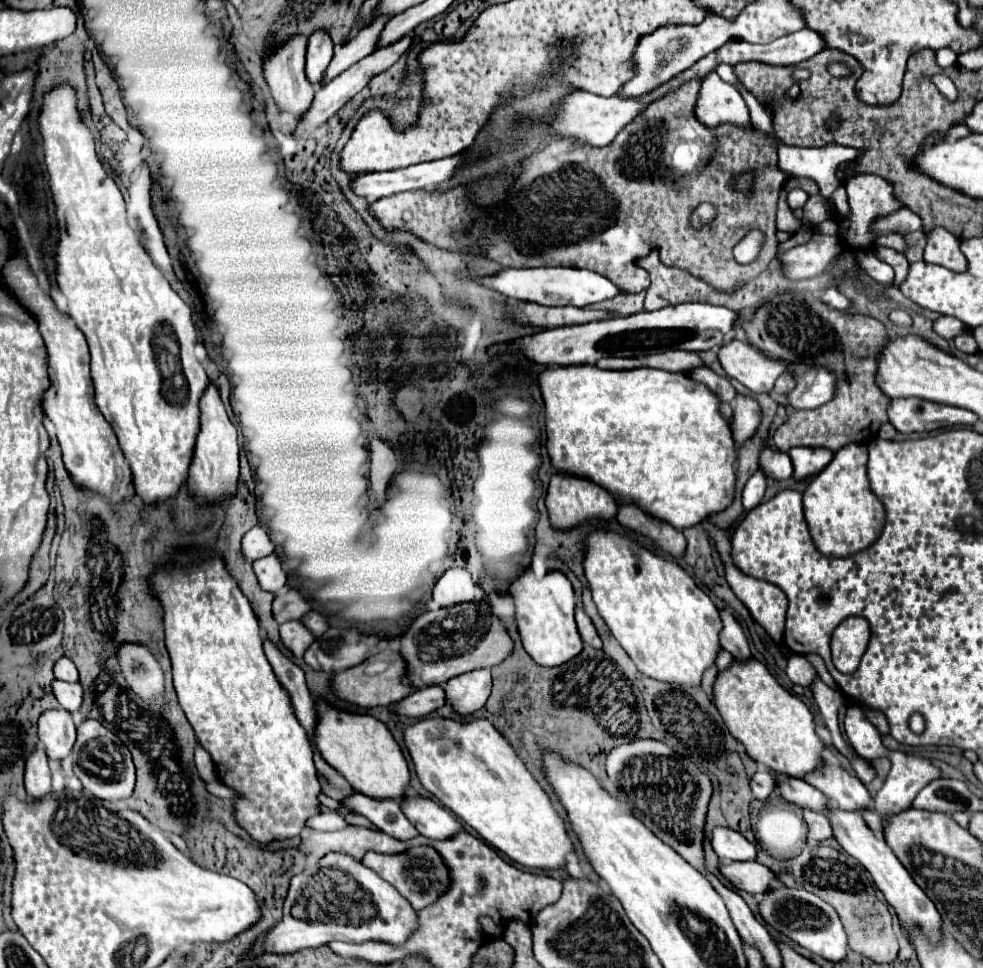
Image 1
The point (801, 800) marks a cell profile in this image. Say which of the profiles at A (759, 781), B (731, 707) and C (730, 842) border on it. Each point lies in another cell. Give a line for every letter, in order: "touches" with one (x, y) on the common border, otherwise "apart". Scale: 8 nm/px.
A: touches (776, 782)
B: touches (790, 776)
C: apart

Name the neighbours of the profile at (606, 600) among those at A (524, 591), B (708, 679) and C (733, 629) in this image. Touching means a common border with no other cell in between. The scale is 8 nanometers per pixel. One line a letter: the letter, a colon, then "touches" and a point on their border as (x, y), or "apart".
A: apart
B: touches (704, 672)
C: touches (721, 629)

